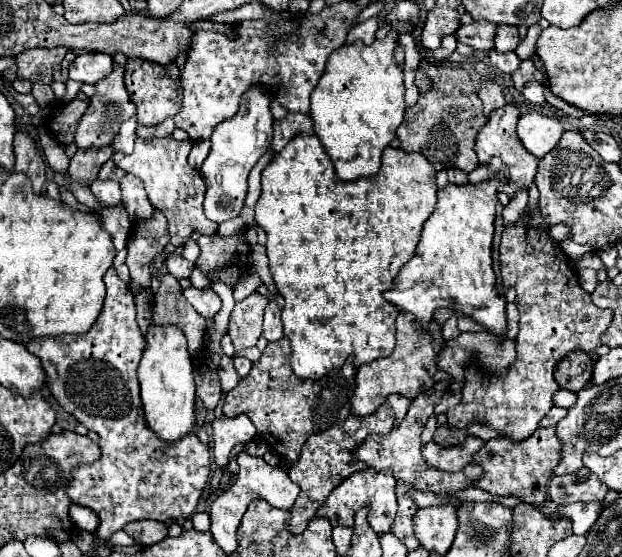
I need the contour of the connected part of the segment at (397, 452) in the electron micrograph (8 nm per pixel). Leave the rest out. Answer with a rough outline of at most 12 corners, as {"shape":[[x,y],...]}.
{"shape":[[447,389],[415,397],[401,425],[371,433],[355,457],[419,491],[453,495],[473,485],[465,471],[431,469],[421,431]]}

